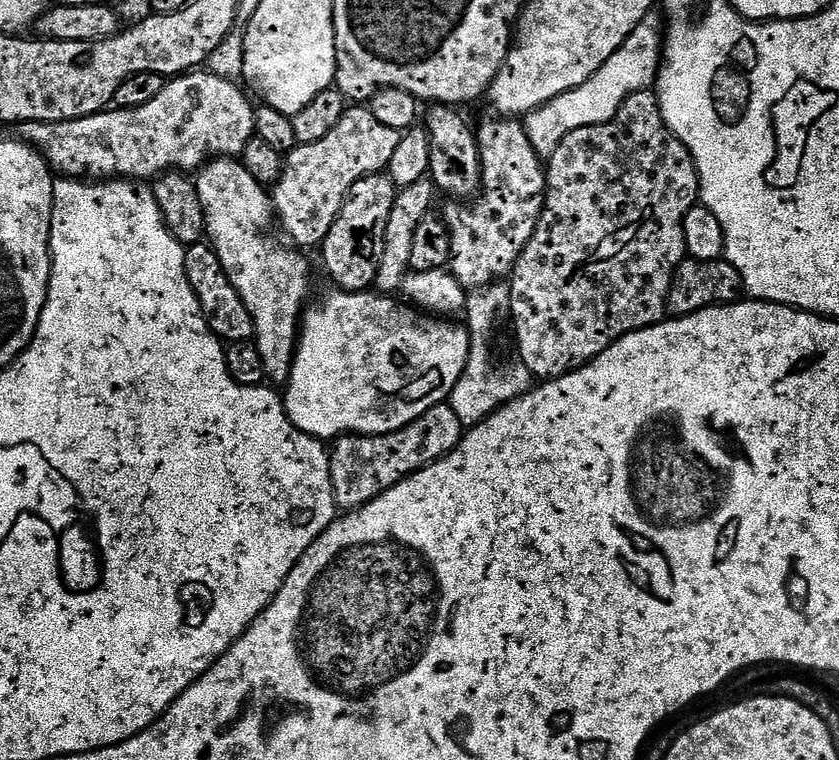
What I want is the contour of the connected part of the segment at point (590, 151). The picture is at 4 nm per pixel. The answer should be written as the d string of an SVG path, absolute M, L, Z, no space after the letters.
M652 90L626 98L626 102L610 122L598 126L586 126L582 130L574 130L574 134L566 134L558 150L554 150L554 154L547 157L546 175L548 185L544 187L544 212L510 277L512 290L510 319L516 327L516 348L520 351L519 363L528 367L533 377L555 380L557 376L565 376L568 372L575 372L583 364L588 364L618 338L649 328L652 324L659 324L665 319L672 275L675 274L676 267L686 258L684 219L691 208L697 207L700 199L700 176L686 146L669 130L667 122L662 118L660 103L655 91Z

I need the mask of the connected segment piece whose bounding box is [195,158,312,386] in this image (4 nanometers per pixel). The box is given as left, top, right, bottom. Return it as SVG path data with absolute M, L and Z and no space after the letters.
M239 159L208 161L199 169L195 182L206 214L207 243L218 254L218 262L222 262L222 270L234 290L238 290L238 298L242 298L246 310L250 310L256 331L254 343L262 354L266 377L273 380L273 385L287 385L292 360L296 357L302 317L312 292L312 268L304 257L307 255L287 243L279 244L260 229L274 224L272 197L265 185L250 178Z

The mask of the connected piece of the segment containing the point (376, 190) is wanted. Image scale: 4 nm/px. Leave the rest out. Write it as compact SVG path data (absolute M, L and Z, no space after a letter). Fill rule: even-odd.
M386 174L362 178L348 191L342 210L322 245L324 268L339 291L367 292L375 285L382 246L386 242L386 222L390 222L397 191L396 184Z

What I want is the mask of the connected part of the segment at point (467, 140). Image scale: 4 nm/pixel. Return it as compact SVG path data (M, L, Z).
M436 104L426 112L426 127L430 134L430 179L448 198L464 202L475 197L482 185L480 182L480 148L476 145L473 125L464 121L463 111L446 104Z

